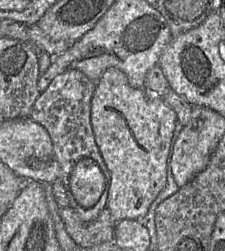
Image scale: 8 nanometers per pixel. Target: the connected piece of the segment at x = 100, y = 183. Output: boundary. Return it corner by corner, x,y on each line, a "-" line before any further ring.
83,158
76,164
72,172
70,185
78,205
89,209
102,196
106,186
106,178
93,159

